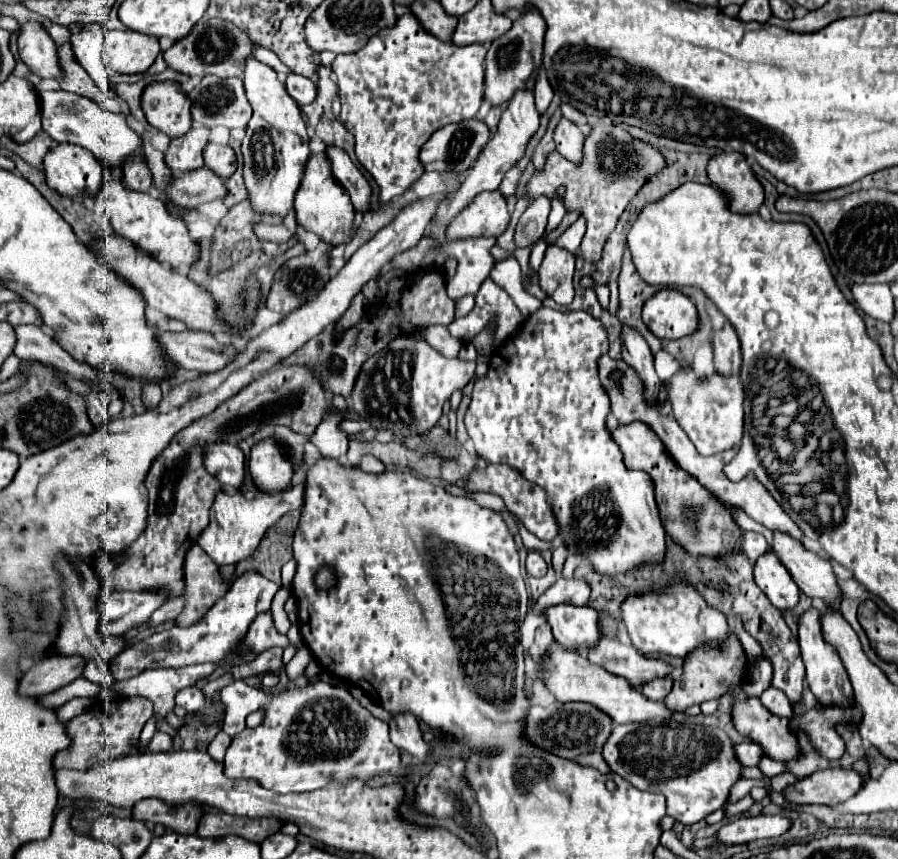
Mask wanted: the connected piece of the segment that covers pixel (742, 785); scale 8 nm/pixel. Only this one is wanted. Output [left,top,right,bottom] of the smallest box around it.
[728,779,770,801]

